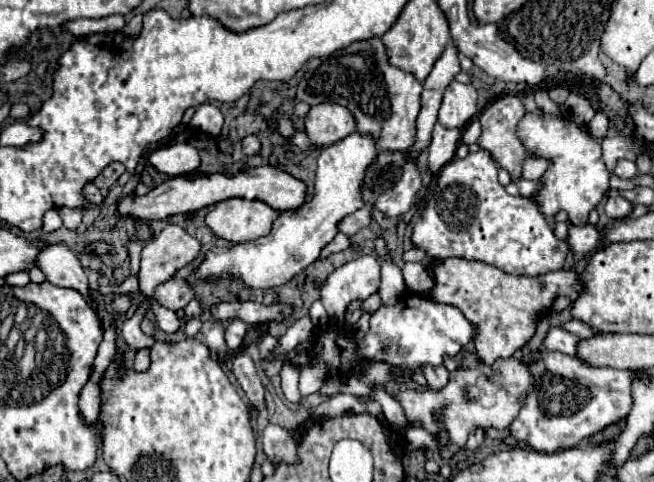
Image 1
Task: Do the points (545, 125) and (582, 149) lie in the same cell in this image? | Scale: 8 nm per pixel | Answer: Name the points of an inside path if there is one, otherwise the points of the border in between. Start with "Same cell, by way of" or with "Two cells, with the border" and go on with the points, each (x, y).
Same cell, by way of (551, 130), (569, 146)

